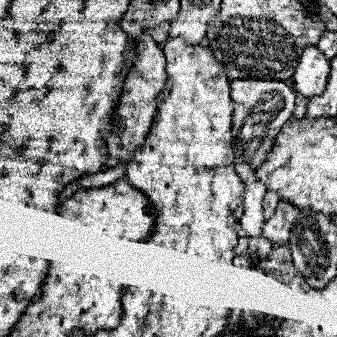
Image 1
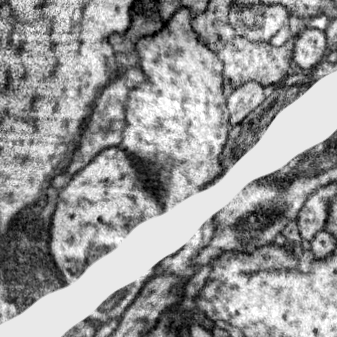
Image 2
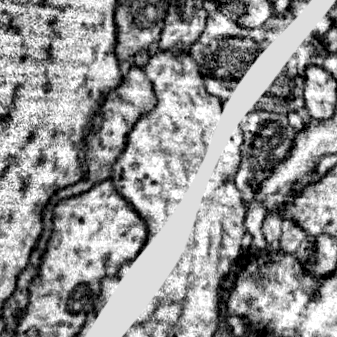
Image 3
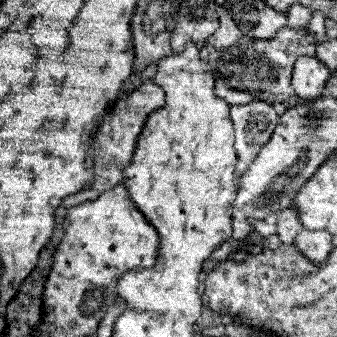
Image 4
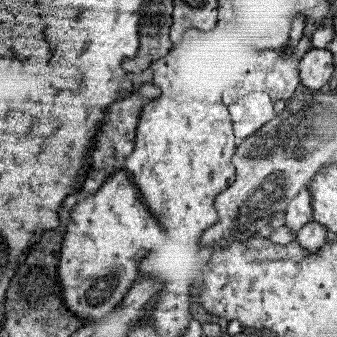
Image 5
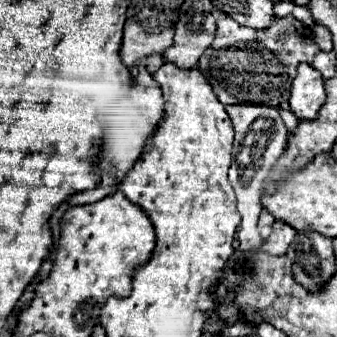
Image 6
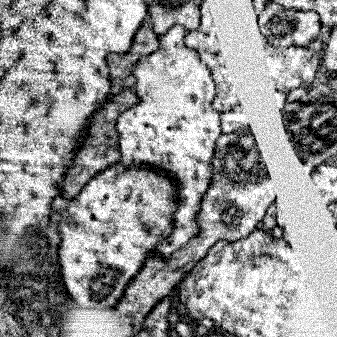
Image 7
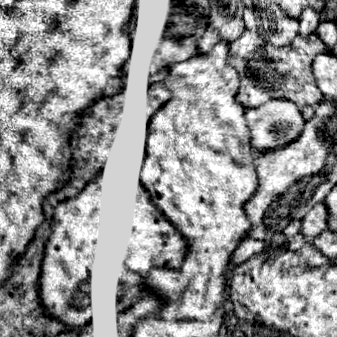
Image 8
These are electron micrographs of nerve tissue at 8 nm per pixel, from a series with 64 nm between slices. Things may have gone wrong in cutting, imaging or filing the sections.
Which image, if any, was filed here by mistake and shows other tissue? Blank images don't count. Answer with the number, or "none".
none

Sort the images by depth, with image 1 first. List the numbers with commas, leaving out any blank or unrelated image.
1, 6, 3, 4, 8, 5, 2, 7

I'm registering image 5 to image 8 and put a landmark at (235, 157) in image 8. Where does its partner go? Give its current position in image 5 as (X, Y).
(222, 155)

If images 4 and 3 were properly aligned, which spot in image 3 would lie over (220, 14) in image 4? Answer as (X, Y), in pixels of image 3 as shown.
(210, 6)

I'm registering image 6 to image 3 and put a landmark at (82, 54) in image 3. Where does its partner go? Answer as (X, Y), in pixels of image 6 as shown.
(94, 62)

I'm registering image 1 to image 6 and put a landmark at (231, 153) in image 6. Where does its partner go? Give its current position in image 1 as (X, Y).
(236, 132)

